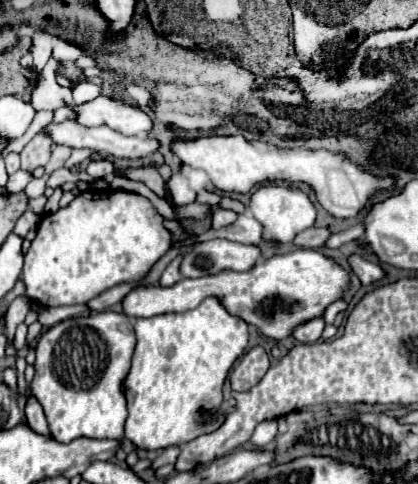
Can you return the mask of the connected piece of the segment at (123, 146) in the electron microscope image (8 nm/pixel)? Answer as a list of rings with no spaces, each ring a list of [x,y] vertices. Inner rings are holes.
[[[77,121],[49,123],[41,129],[43,135],[49,135],[53,143],[67,145],[71,149],[91,149],[99,157],[123,157],[123,159],[143,159],[159,151],[161,143],[149,137],[125,137],[113,133],[105,127],[85,127]]]

